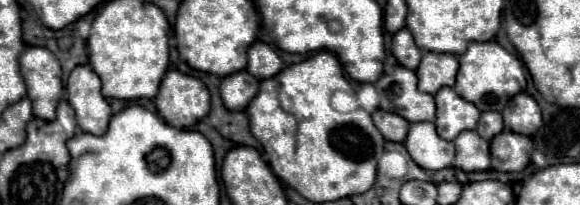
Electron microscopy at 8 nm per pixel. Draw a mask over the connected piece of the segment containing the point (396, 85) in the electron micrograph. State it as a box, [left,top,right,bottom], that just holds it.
[375,67,435,123]

